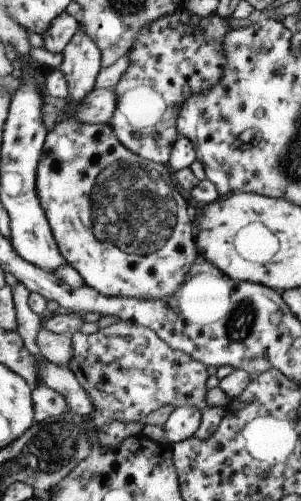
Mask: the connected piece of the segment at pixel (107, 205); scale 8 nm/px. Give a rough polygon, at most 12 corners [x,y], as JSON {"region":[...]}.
{"region":[[67,113],[36,191],[103,296],[161,300],[198,250],[167,166]]}

